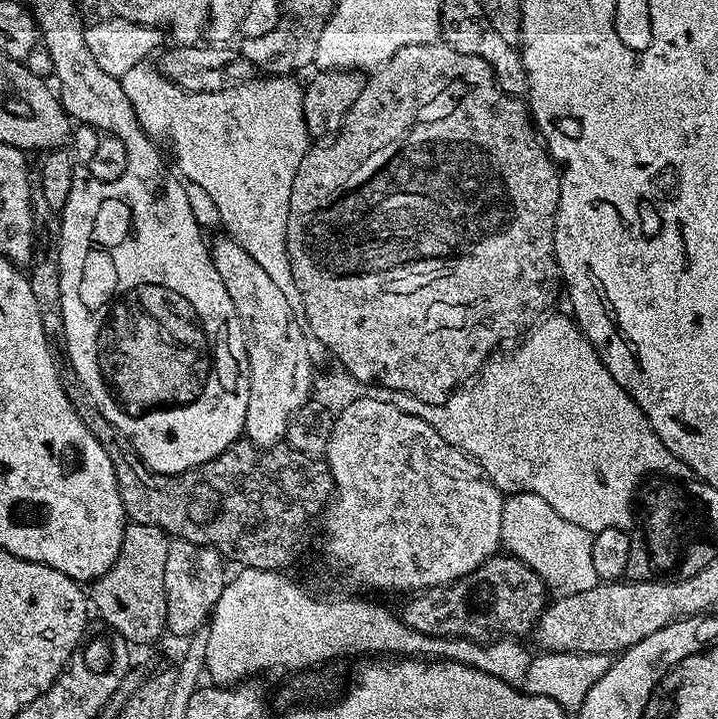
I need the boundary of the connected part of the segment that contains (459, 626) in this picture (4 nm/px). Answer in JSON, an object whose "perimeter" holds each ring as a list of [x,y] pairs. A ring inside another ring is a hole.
{"perimeter":[[[497,554],[490,557],[478,570],[466,574],[462,579],[455,580],[442,588],[427,588],[426,591],[413,595],[412,600],[402,611],[402,619],[406,626],[418,630],[427,636],[457,636],[477,642],[491,642],[500,637],[520,638],[523,632],[533,631],[536,619],[546,607],[546,585],[539,576],[512,555]]]}

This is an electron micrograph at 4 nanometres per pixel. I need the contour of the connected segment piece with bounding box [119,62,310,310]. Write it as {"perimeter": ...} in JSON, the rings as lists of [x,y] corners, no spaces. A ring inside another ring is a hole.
{"perimeter":[[[145,62],[138,66],[130,66],[130,70],[126,70],[126,74],[119,77],[122,90],[126,90],[126,98],[130,98],[130,102],[134,106],[134,114],[138,118],[138,122],[143,126],[144,131],[153,137],[161,138],[160,136],[165,136],[172,143],[173,157],[171,156],[171,159],[174,164],[174,159],[176,159],[177,165],[175,164],[175,167],[178,169],[179,175],[189,185],[197,184],[212,199],[212,204],[216,207],[221,222],[224,223],[223,231],[231,236],[233,240],[237,240],[242,248],[254,258],[254,262],[258,262],[258,266],[262,266],[262,270],[266,270],[267,276],[274,281],[274,286],[278,286],[278,290],[282,290],[282,294],[286,294],[286,302],[290,302],[292,308],[302,309],[302,294],[298,294],[298,286],[294,286],[294,274],[290,274],[290,258],[286,254],[286,218],[290,206],[290,186],[294,186],[294,174],[298,170],[298,162],[302,162],[302,158],[307,154],[310,147],[308,127],[304,121],[304,111],[302,110],[304,90],[301,81],[291,80],[292,76],[288,74],[268,74],[265,75],[265,80],[253,78],[241,84],[236,84],[232,88],[223,88],[217,92],[187,92],[179,88],[174,82],[167,80],[161,74],[159,67],[152,65],[151,68],[150,65],[151,63]]]}

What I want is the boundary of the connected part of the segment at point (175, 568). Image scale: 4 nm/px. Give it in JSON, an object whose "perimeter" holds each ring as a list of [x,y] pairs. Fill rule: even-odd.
{"perimeter":[[[177,539],[169,543],[166,554],[166,622],[169,633],[187,638],[207,625],[226,583],[224,567],[224,557],[204,544]]]}

